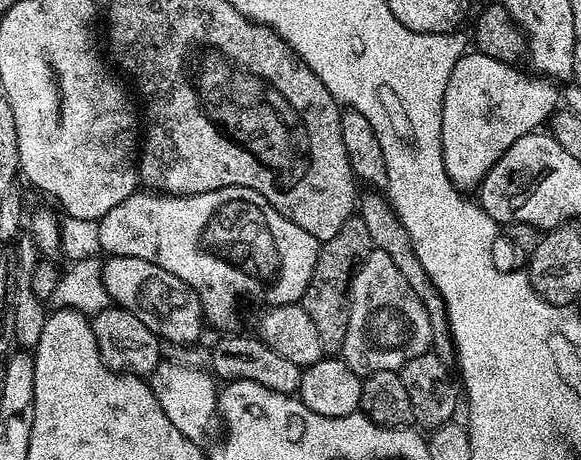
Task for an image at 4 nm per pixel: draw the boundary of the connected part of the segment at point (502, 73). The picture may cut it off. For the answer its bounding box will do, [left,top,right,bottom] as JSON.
[441,50,561,189]

